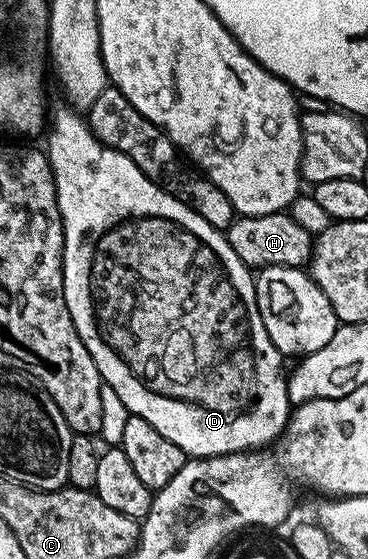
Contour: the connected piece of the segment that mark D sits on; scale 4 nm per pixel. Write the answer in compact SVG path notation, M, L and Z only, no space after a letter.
M63 106L51 113L50 127L47 129L48 148L46 147L46 155L52 172L56 175L56 197L58 198L58 210L62 218L62 230L64 231L64 297L66 298L66 306L70 310L70 318L74 322L74 330L78 330L78 338L82 338L82 342L86 346L86 350L90 350L90 358L94 358L94 366L98 366L98 374L101 381L108 384L111 389L118 394L122 403L126 406L126 410L133 416L138 418L146 418L146 422L150 422L150 426L154 426L154 430L158 430L158 434L162 434L162 438L170 438L170 442L174 442L174 446L178 446L178 450L184 452L185 457L199 458L201 456L225 456L226 454L234 454L235 452L250 452L253 450L264 450L269 447L282 433L284 427L288 424L290 415L290 405L288 403L288 378L286 375L285 357L280 355L280 351L274 346L274 342L270 342L270 334L266 334L266 326L262 326L262 314L258 314L258 302L256 301L256 282L253 273L242 262L242 258L238 258L238 254L234 254L234 250L230 246L227 235L221 229L210 226L210 222L206 222L206 218L202 218L202 214L198 214L193 208L185 206L181 200L174 198L166 190L162 190L150 178L146 178L146 174L142 174L142 170L138 170L138 166L134 166L134 162L130 158L126 158L126 154L122 154L113 148L105 148L104 144L96 135L92 133L92 128L88 125L87 119L81 113L73 110L71 107Z

